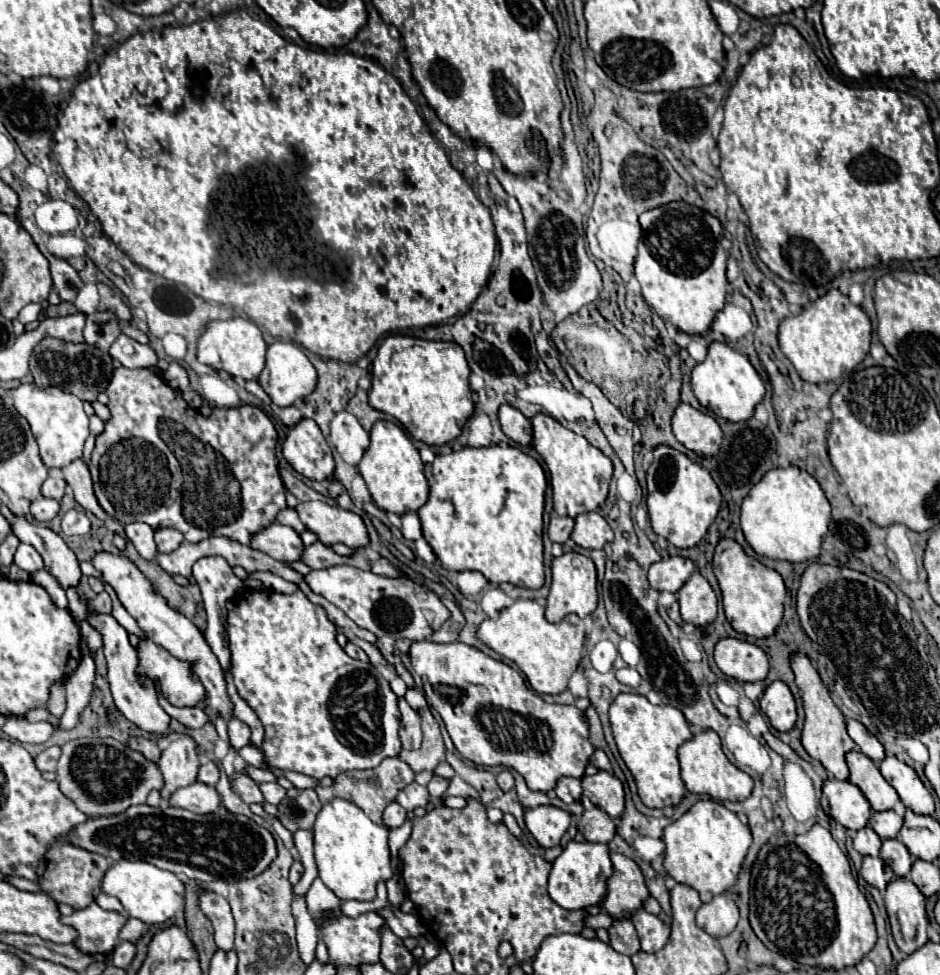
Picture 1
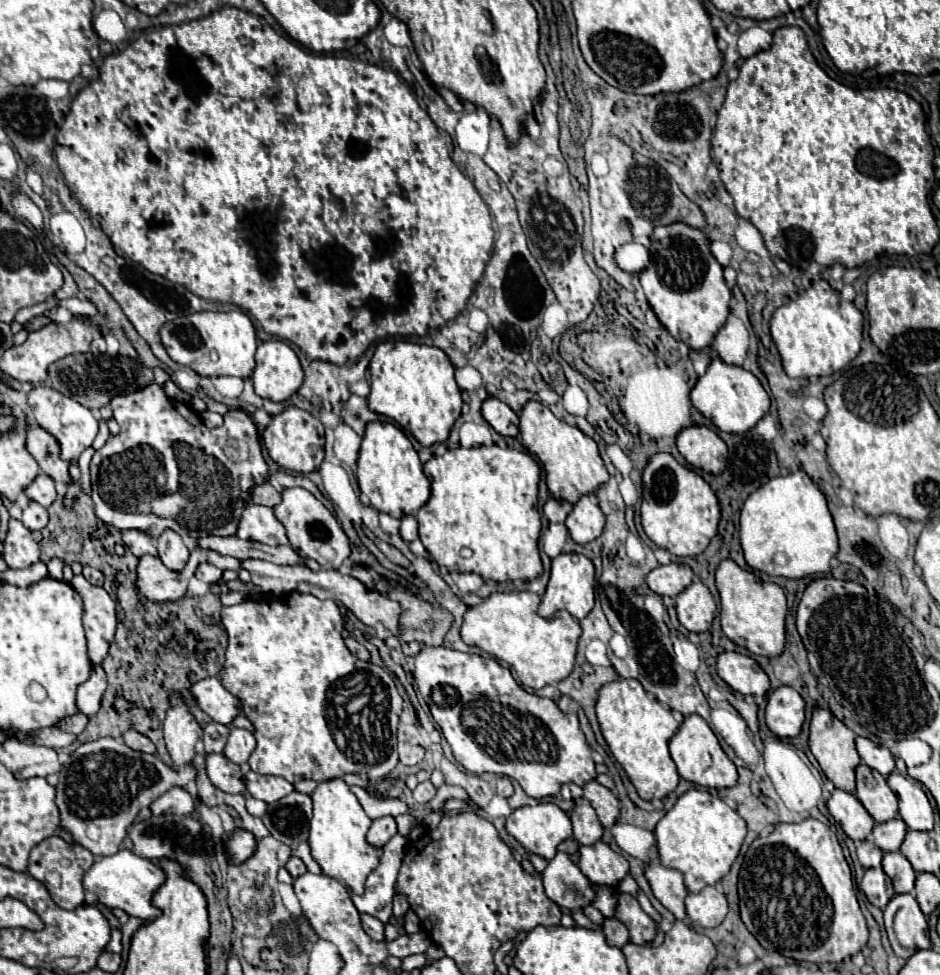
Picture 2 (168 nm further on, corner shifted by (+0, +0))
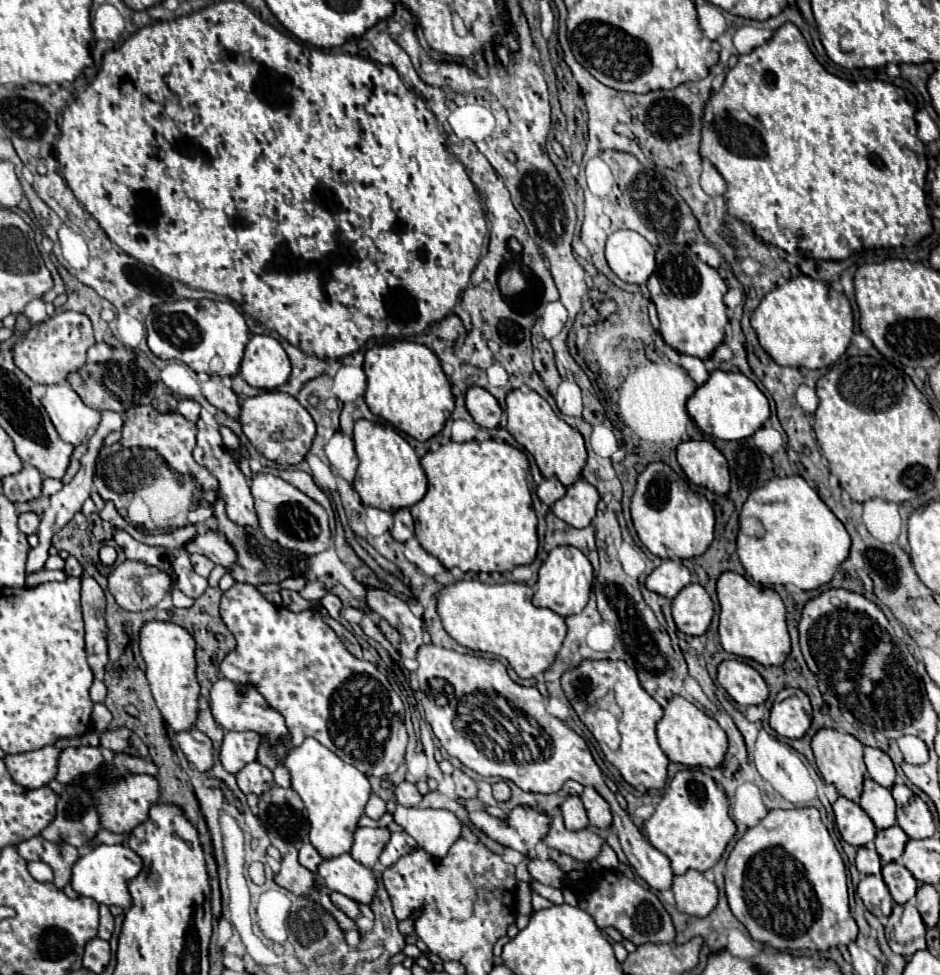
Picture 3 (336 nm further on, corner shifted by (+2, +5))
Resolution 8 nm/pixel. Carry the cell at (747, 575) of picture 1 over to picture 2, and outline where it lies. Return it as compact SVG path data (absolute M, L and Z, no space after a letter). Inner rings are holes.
M722 560L716 570L716 588L720 592L722 632L736 644L754 654L778 656L784 648L784 618L788 612L784 590L778 584L758 578L732 560Z

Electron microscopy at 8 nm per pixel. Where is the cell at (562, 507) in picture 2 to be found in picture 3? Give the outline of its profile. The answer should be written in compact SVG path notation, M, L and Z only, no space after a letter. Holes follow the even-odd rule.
M548 477L548 479L542 479L542 483L538 485L536 493L538 493L538 497L540 497L542 503L546 503L548 507L552 507L560 497L564 497L566 487L556 477Z

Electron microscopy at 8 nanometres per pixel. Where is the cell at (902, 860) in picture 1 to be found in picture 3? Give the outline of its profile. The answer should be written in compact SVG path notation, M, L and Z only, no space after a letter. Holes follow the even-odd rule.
M898 861L882 863L882 877L896 903L902 905L914 899L918 881L912 877L912 873L908 873L908 869L904 869L904 865L900 865Z

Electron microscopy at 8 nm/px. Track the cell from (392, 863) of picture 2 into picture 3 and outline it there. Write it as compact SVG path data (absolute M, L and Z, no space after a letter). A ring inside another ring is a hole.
M342 853L320 865L320 877L330 891L338 891L364 905L368 905L376 893L372 869L356 863L348 853Z

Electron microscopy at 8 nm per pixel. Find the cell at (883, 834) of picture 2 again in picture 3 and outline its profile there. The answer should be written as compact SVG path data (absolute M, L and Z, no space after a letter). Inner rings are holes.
M894 825L892 829L882 829L876 833L876 851L882 857L882 861L898 861L904 853L908 837L904 837L904 831Z

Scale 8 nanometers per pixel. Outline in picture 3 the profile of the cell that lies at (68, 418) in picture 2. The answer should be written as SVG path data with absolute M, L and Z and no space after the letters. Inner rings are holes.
M66 383L48 385L48 391L42 397L42 403L58 435L70 445L86 443L94 435L100 423L100 411L84 405L78 393Z

